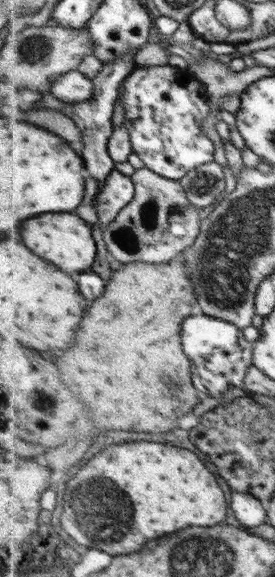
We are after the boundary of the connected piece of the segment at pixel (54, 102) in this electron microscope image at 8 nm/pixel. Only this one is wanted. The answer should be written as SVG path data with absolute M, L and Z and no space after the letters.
M136 51L130 53L130 55L124 55L112 63L106 63L103 65L100 75L93 80L96 93L92 99L78 102L68 103L62 102L56 97L52 96L50 92L42 93L38 106L44 109L53 109L56 112L63 114L64 116L72 119L82 136L82 155L84 155L84 161L88 163L88 173L90 177L94 177L98 181L98 191L102 193L102 187L106 183L106 179L112 174L112 171L116 170L114 167L115 162L112 161L110 153L108 151L108 144L112 138L114 132L114 123L112 123L112 117L114 117L114 107L116 107L116 99L119 95L119 89L126 77L134 71L136 66Z

